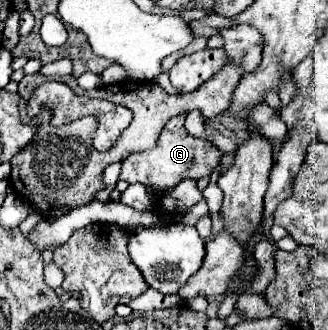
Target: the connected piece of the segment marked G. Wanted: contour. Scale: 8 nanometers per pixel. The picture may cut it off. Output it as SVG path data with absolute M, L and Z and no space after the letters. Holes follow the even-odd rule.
M179 114L177 118L171 118L169 124L163 128L163 132L157 138L157 146L145 152L135 152L123 160L123 170L121 170L121 180L127 184L145 184L145 186L155 186L157 190L171 190L175 184L179 184L183 178L193 178L199 180L203 176L209 176L213 168L219 164L221 154L219 150L197 136L191 136L183 122L187 114ZM143 180L153 180L153 182L143 182Z

